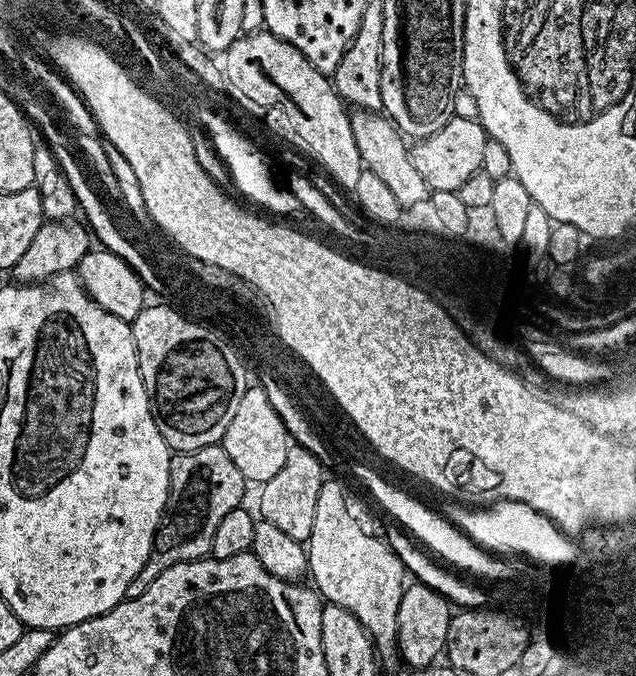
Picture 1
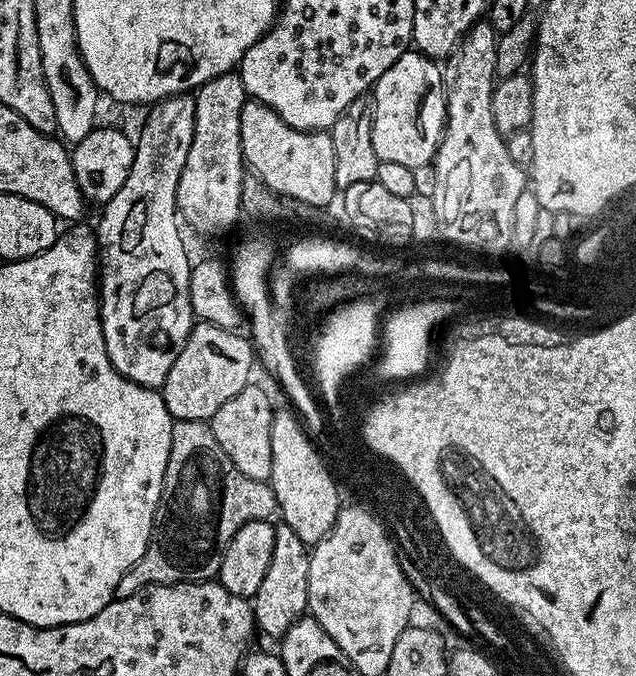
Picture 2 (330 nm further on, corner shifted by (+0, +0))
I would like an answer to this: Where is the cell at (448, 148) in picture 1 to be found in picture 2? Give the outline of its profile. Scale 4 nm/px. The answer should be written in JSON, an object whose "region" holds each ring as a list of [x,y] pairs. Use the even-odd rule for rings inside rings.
{"region":[[[415,50],[402,53],[398,62],[376,80],[370,103],[374,154],[380,161],[399,162],[413,169],[435,161],[448,118],[444,74],[437,61]]]}

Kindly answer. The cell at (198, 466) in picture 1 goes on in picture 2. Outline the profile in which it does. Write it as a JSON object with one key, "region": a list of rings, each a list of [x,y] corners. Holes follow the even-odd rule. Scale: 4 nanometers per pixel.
{"region":[[[203,420],[175,421],[172,425],[170,458],[166,462],[164,485],[154,514],[148,545],[142,558],[138,558],[138,562],[126,573],[122,582],[118,582],[115,599],[126,598],[148,584],[183,584],[212,580],[220,571],[224,551],[226,546],[230,546],[230,538],[238,534],[240,527],[251,520],[272,520],[277,512],[276,495],[271,483],[246,478],[246,474],[242,474],[242,470],[238,470],[238,466],[234,466],[234,462],[226,458],[226,450],[218,446],[218,438],[214,438],[211,423]]]}

